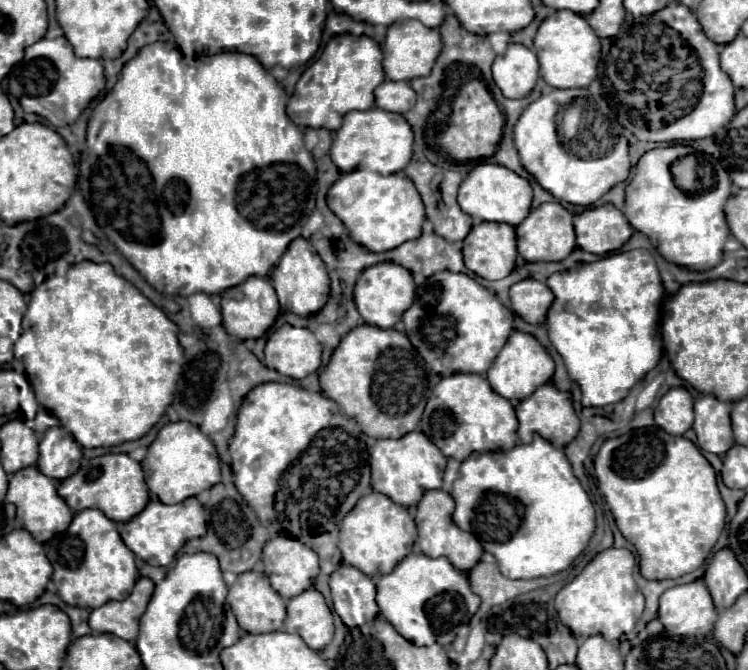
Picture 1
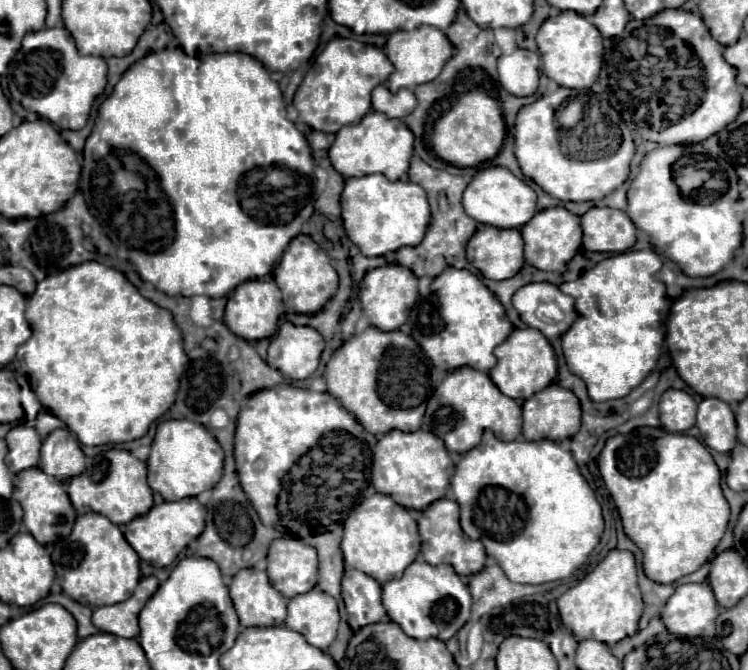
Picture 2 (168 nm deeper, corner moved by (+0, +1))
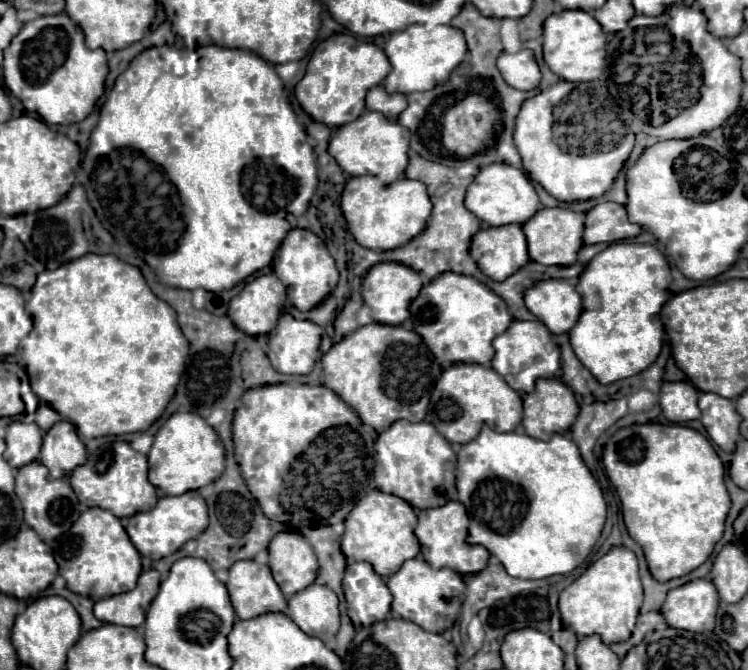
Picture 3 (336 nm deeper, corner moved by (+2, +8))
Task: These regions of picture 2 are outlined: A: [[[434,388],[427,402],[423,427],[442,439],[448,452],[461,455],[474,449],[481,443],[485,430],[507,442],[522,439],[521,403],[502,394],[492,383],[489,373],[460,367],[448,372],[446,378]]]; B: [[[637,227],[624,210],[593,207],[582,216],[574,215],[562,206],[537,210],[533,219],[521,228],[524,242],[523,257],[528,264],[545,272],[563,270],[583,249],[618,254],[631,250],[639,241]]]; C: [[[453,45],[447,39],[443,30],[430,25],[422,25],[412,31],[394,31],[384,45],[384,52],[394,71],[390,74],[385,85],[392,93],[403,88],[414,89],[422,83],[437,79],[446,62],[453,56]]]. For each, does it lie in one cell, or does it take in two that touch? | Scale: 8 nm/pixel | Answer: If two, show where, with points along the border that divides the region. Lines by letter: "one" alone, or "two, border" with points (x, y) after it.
A: one
B: two, border (580, 216), (579, 224), (582, 234), (580, 246), (582, 248)
C: one

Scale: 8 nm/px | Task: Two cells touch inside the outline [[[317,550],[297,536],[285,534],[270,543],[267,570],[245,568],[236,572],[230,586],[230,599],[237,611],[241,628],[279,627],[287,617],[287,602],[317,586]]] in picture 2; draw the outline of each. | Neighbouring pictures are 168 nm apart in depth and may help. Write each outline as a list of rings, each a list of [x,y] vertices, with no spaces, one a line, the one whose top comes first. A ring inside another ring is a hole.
[[[290,534],[274,539],[268,551],[267,575],[287,601],[307,593],[317,586],[317,550]]]
[[[245,568],[236,572],[230,586],[230,599],[237,611],[241,628],[279,627],[287,617],[287,600],[277,589],[272,587],[267,570]]]

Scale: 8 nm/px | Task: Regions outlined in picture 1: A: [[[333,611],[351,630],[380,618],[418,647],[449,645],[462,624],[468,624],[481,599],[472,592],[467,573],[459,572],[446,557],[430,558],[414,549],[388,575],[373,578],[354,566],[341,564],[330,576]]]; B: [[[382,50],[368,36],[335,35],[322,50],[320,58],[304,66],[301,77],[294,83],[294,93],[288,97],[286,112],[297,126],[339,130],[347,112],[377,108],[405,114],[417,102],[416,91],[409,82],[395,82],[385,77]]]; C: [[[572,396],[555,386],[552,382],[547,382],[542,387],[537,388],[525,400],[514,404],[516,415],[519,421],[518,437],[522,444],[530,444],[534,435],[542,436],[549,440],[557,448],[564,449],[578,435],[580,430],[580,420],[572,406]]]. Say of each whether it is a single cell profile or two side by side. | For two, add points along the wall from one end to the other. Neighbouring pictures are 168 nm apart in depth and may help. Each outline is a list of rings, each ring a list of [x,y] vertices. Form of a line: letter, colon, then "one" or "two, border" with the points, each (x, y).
A: two, border (375, 579), (376, 593), (374, 598), (378, 606), (379, 615)
B: two, border (385, 77), (373, 90), (375, 104)
C: one

